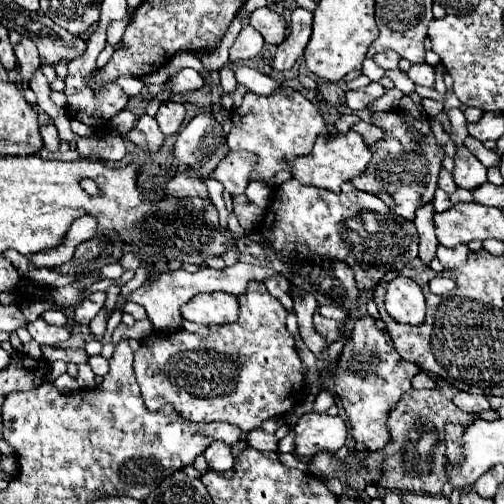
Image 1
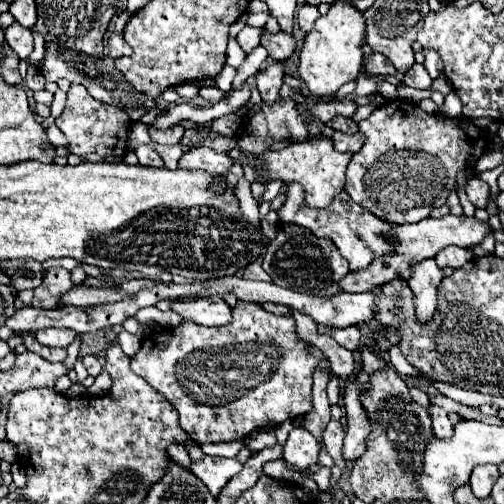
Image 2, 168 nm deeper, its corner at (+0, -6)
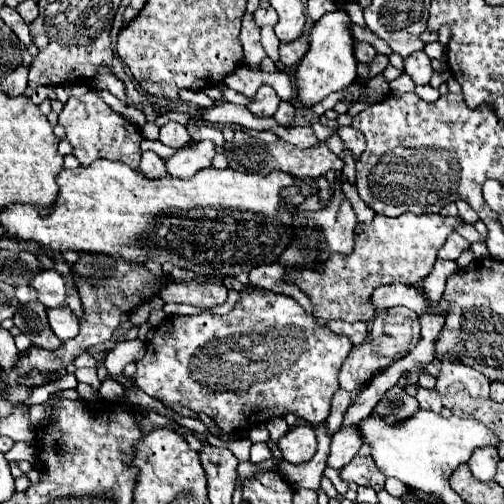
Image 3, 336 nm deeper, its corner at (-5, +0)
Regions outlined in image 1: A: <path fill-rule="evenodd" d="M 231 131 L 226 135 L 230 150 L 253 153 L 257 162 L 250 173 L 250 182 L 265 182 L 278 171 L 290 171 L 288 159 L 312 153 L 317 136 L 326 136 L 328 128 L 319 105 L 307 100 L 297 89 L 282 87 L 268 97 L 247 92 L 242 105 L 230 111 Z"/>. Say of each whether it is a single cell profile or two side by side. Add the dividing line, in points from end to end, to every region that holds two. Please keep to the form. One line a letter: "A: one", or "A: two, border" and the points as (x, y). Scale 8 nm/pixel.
A: one

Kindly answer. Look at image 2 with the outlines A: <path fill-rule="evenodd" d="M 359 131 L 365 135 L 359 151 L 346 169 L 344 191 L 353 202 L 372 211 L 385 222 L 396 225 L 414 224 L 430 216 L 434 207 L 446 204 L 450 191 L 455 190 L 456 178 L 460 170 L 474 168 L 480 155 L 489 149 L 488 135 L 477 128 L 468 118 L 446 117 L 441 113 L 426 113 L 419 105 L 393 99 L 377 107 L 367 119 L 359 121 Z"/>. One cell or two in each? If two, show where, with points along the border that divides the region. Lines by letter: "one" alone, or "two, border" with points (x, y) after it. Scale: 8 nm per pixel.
A: one

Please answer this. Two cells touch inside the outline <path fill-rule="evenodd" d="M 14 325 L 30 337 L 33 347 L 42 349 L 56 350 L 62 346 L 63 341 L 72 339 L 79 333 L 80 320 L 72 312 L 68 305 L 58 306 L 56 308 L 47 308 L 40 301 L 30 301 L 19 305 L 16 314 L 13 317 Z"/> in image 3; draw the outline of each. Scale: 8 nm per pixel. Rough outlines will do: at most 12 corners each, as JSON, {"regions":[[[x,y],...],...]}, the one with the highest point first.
{"regions":[[[40,301],[19,305],[14,325],[33,347],[62,346],[47,321]],[[68,305],[47,308],[47,321],[62,342],[79,333]]]}

